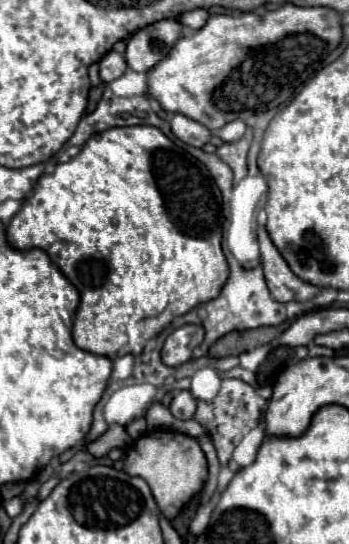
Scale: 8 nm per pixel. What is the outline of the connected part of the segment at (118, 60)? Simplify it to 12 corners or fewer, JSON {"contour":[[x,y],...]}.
{"contour":[[117,51],[107,53],[99,63],[105,83],[127,71],[125,57]]}

